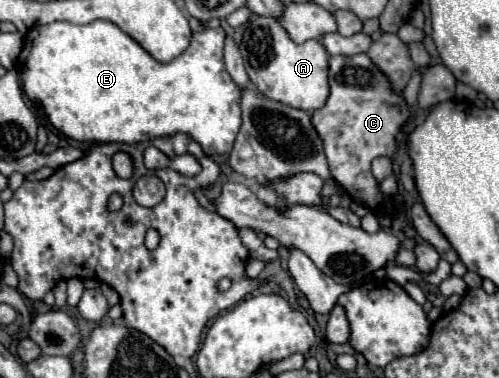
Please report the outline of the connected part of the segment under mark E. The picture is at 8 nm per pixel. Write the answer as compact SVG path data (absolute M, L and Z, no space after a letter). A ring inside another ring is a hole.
M53 21L39 25L25 37L17 67L23 91L33 105L43 109L51 125L63 135L83 143L139 143L163 135L187 133L201 143L207 155L231 153L241 129L241 89L231 81L223 65L225 31L205 29L193 33L191 45L171 63L157 63L137 41L109 21L73 25Z

